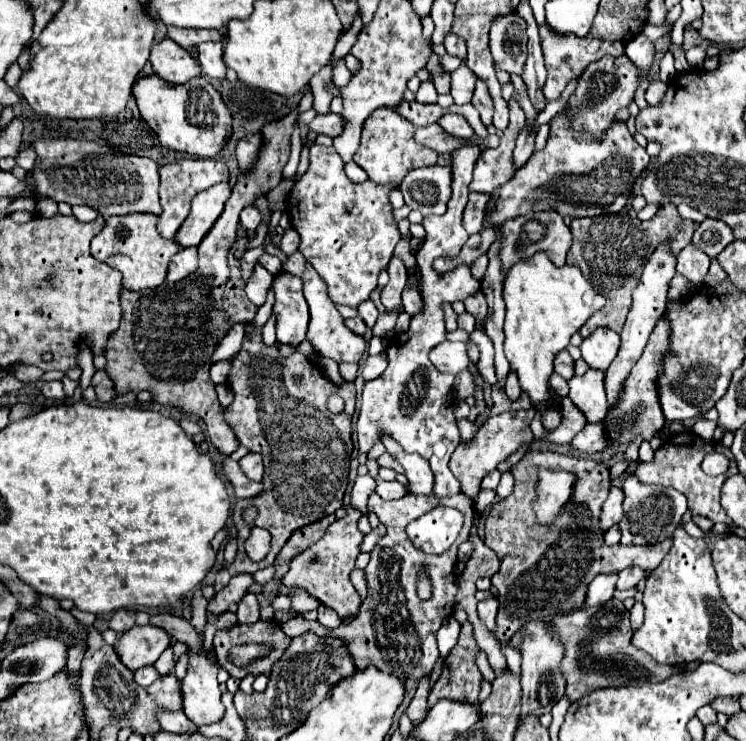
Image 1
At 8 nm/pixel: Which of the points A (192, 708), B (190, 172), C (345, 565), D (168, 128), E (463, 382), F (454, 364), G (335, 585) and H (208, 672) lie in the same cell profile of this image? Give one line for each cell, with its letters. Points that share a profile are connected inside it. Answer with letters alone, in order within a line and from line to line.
A H
B
C G
D
E
F

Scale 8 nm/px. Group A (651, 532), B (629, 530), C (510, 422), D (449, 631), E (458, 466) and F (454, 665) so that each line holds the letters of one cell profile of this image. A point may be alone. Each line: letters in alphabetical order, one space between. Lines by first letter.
A B
C E
D
F

